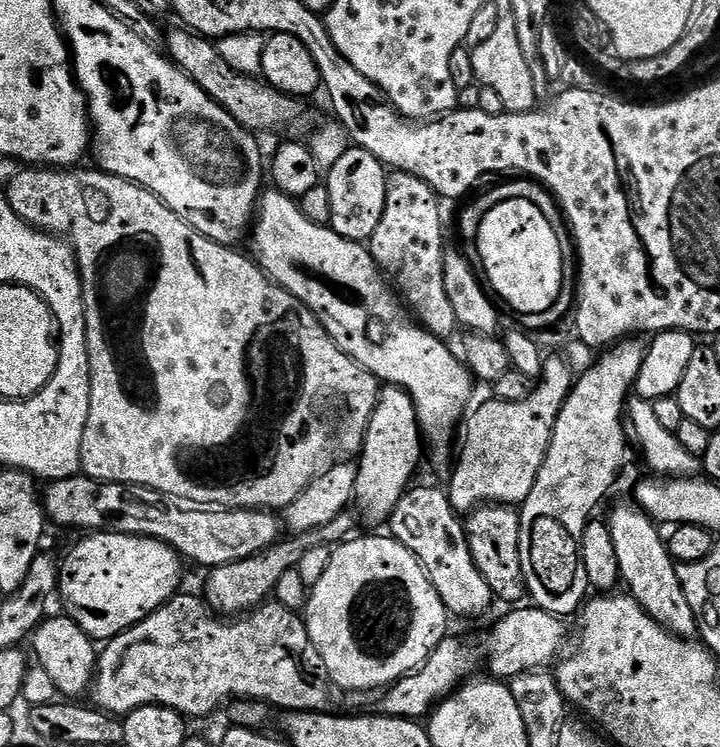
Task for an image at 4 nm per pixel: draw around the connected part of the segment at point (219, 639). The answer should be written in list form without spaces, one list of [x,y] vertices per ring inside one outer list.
[[[184,595],[173,596],[157,612],[151,612],[145,620],[103,645],[90,685],[91,703],[95,707],[120,718],[147,704],[173,708],[185,718],[208,716],[219,704],[224,706],[234,700],[262,700],[284,712],[329,711],[329,685],[323,679],[311,680],[304,665],[304,655],[310,652],[310,645],[303,615],[281,604],[265,602],[229,622],[210,614],[199,595]]]

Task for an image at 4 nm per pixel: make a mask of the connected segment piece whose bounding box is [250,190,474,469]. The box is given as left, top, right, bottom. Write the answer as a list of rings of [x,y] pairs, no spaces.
[[[275,190],[265,191],[258,200],[258,211],[250,228],[251,236],[251,255],[264,269],[268,279],[301,300],[318,317],[321,326],[328,332],[328,337],[354,363],[365,368],[385,385],[401,388],[412,399],[423,439],[427,443],[429,440],[436,444],[436,453],[432,460],[438,467],[447,469],[448,443],[452,440],[456,423],[460,419],[461,423],[469,411],[468,399],[472,396],[472,384],[474,385],[474,377],[464,367],[459,355],[453,349],[451,352],[441,337],[430,334],[409,315],[363,243],[342,238],[330,226],[310,222],[310,218],[302,214],[299,203],[293,197]]]

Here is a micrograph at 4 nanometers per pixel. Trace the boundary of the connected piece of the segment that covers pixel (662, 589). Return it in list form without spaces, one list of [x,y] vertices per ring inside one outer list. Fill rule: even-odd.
[[[637,507],[616,508],[612,517],[607,517],[606,523],[614,538],[614,554],[618,554],[618,566],[623,587],[641,604],[662,627],[669,632],[685,638],[697,635],[694,610],[690,610],[690,602],[686,602],[686,594],[680,585],[676,573],[678,567],[672,555],[668,553],[665,537],[660,536],[661,529],[657,527],[651,516]]]

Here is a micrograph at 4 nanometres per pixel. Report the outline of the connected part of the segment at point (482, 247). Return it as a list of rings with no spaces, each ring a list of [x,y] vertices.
[[[503,200],[480,223],[474,248],[480,251],[484,272],[492,283],[491,291],[497,297],[500,295],[513,308],[513,313],[538,314],[550,310],[558,298],[558,290],[562,290],[561,243],[558,233],[550,230],[544,209],[529,200]]]

